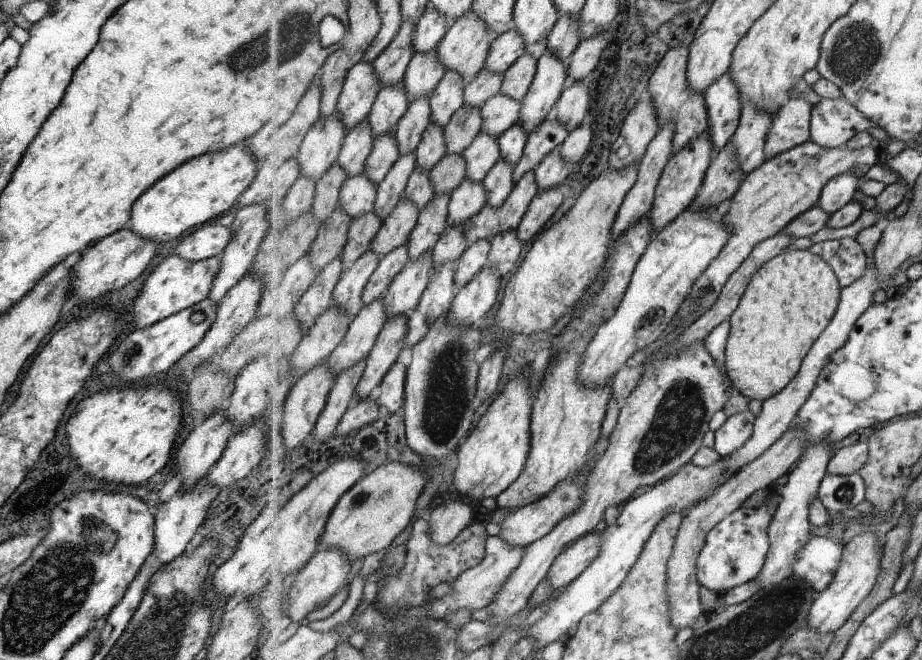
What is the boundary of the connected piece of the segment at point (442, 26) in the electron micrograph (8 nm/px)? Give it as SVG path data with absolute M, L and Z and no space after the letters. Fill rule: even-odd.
M429 4L417 22L414 43L416 51L423 53L436 51L450 30L448 25L447 16Z

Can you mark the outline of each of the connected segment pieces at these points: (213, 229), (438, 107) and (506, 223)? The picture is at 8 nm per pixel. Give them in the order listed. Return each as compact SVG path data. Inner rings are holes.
M213 222L199 226L195 232L183 236L179 244L173 245L172 255L179 256L189 262L207 260L221 255L223 248L229 243L231 234L228 228Z
M447 70L434 94L430 97L431 120L443 128L451 122L453 114L460 110L464 104L464 89L467 81L459 72Z
M535 171L529 172L516 184L501 208L485 205L485 208L463 227L466 238L473 244L479 239L491 239L507 231L516 231L539 194Z

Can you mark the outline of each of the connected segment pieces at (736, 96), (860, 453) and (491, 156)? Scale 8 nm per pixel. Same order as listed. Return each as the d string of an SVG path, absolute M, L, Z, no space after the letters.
M728 73L721 76L704 94L706 98L709 127L707 134L713 142L715 153L723 150L740 128L744 102L737 84Z
M868 443L851 444L840 448L832 456L827 473L841 476L859 473L870 458L869 451Z
M481 132L463 154L467 177L475 184L484 183L489 172L502 161L497 137Z

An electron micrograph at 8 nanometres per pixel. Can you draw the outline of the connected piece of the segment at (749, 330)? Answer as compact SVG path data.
M792 247L763 264L751 282L730 319L730 332L725 347L725 366L735 388L750 399L765 402L779 394L800 371L805 357L816 340L824 334L840 306L843 286L837 273L816 249L797 250Z

